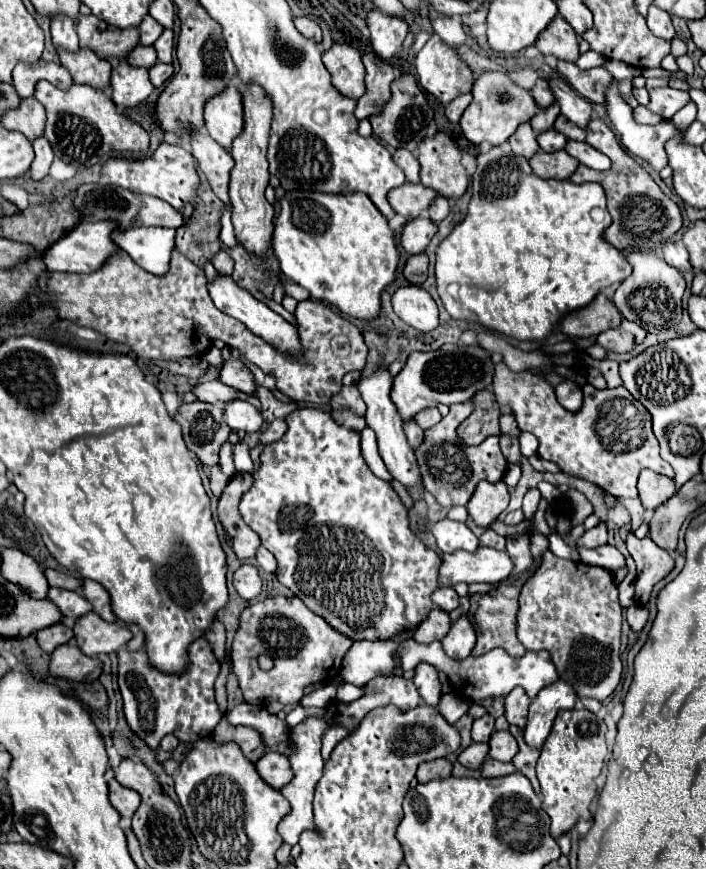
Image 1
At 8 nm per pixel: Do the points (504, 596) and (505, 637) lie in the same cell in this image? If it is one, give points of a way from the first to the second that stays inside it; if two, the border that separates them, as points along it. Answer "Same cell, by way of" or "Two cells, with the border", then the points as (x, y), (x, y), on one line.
Same cell, by way of (511, 617)

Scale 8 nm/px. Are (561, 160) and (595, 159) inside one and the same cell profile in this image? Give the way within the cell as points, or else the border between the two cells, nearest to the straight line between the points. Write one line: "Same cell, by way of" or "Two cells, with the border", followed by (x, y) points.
Two cells, with the border (565, 148), (565, 151), (567, 151), (567, 153), (569, 153), (571, 157), (577, 159), (577, 161), (581, 165)

